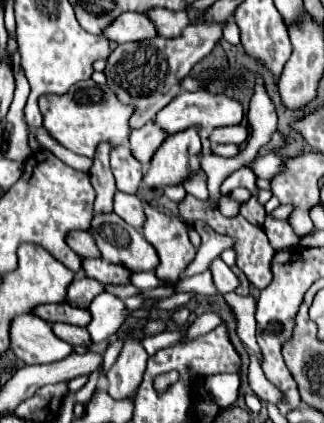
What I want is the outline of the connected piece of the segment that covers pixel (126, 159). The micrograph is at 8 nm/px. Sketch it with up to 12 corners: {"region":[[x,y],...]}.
{"region":[[127,145],[111,149],[117,189],[137,193],[141,165]]}

